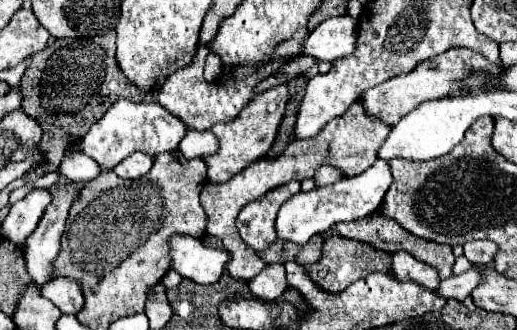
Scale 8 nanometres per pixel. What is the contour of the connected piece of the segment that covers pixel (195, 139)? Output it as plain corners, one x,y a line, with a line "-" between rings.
190,129
188,135
180,141
180,151
186,159
190,157
206,157
218,151
218,139
212,131
194,131

